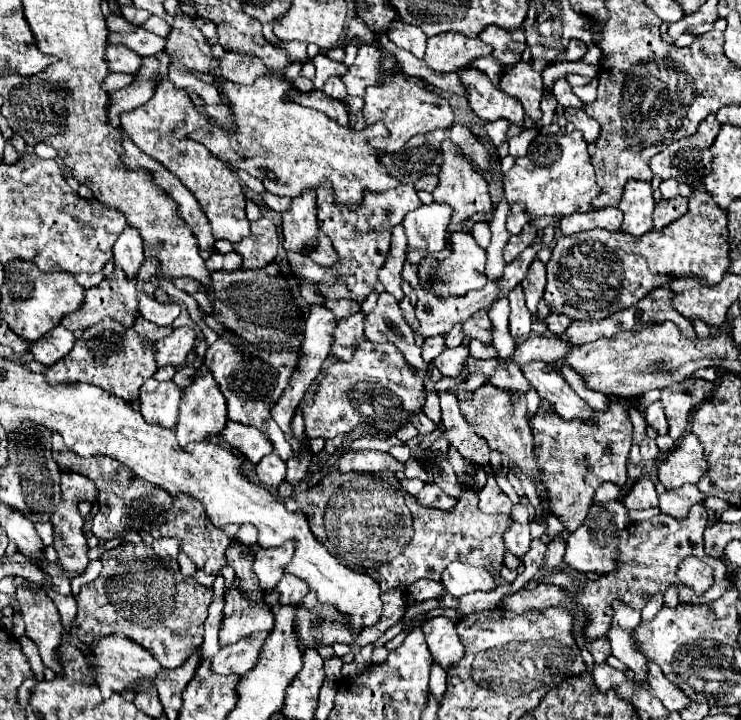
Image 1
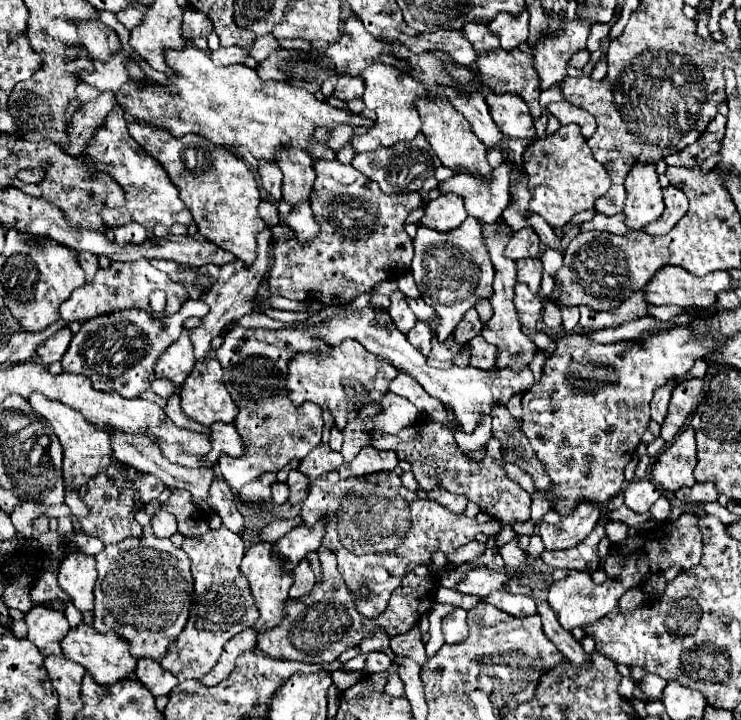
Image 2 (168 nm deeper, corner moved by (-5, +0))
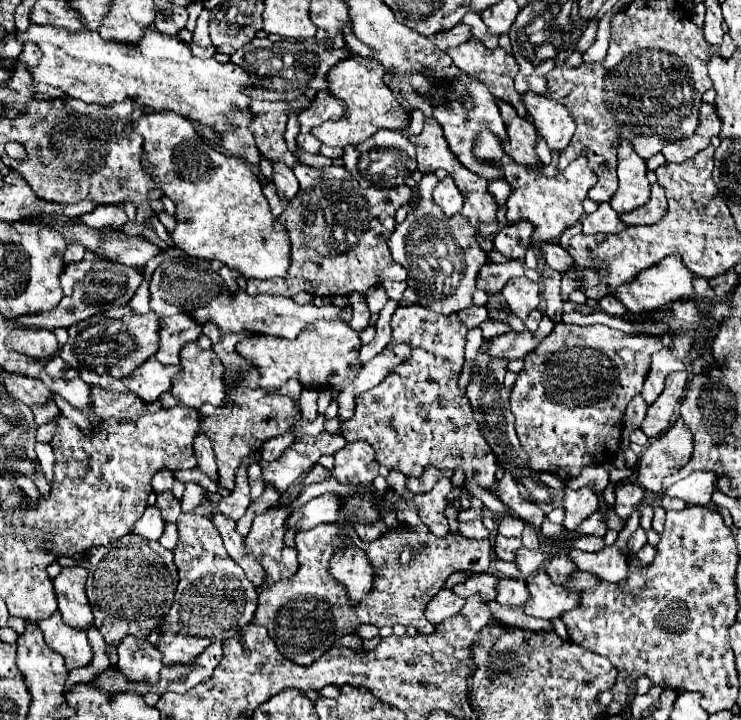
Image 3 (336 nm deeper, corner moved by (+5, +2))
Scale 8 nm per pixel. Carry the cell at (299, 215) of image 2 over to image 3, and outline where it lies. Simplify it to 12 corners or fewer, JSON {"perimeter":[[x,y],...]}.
{"perimeter":[[274,165],[276,191],[290,203],[298,181],[286,165]]}

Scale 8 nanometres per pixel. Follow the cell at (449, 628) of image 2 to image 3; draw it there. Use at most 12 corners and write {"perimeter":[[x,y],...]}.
{"perimeter":[[442,589],[426,609],[426,619],[440,625],[460,613],[464,599]]}

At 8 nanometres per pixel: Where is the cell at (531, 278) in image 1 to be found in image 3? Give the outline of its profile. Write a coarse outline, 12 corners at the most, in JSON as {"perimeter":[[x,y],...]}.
{"perimeter":[[522,261],[492,263],[480,269],[482,291],[502,291],[512,277],[522,277]]}

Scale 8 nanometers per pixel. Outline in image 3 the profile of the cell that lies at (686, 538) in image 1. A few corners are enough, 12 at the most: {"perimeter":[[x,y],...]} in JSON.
{"perimeter":[[546,571],[526,579],[524,613],[548,621],[580,605],[584,589],[600,577],[572,573],[570,583],[552,583]]}

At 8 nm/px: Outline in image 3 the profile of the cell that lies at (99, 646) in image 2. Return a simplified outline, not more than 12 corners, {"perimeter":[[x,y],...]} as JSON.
{"perimeter":[[58,611],[38,625],[70,671],[90,665],[92,645]]}

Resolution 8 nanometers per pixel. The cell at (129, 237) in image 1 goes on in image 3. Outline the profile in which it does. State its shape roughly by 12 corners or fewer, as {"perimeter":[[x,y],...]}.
{"perimeter":[[122,205],[82,215],[92,229],[120,231],[128,223]]}

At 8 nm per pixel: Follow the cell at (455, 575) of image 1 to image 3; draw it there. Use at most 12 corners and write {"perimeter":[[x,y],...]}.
{"perimeter":[[478,573],[452,587],[460,597],[496,597],[498,577]]}

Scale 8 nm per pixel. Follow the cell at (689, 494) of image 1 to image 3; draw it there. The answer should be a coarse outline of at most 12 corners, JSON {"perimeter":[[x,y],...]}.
{"perimeter":[[696,471],[664,495],[704,505],[714,491],[714,473]]}

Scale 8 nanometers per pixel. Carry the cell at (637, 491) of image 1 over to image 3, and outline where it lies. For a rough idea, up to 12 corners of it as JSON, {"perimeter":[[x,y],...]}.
{"perimeter":[[636,483],[616,487],[614,511],[626,519],[644,497]]}

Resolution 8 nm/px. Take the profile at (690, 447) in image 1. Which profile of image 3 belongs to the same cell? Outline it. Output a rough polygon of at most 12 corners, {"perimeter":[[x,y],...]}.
{"perimeter":[[682,419],[640,455],[638,483],[660,493],[692,455]]}

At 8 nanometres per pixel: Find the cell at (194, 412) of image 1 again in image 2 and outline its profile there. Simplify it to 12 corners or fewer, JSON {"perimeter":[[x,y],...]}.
{"perimeter":[[218,359],[196,363],[182,383],[180,405],[210,427],[232,423],[238,405]]}

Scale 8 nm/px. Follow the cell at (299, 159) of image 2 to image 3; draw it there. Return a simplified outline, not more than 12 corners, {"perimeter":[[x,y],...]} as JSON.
{"perimeter":[[260,113],[252,133],[274,165],[296,165],[284,141],[288,117]]}

